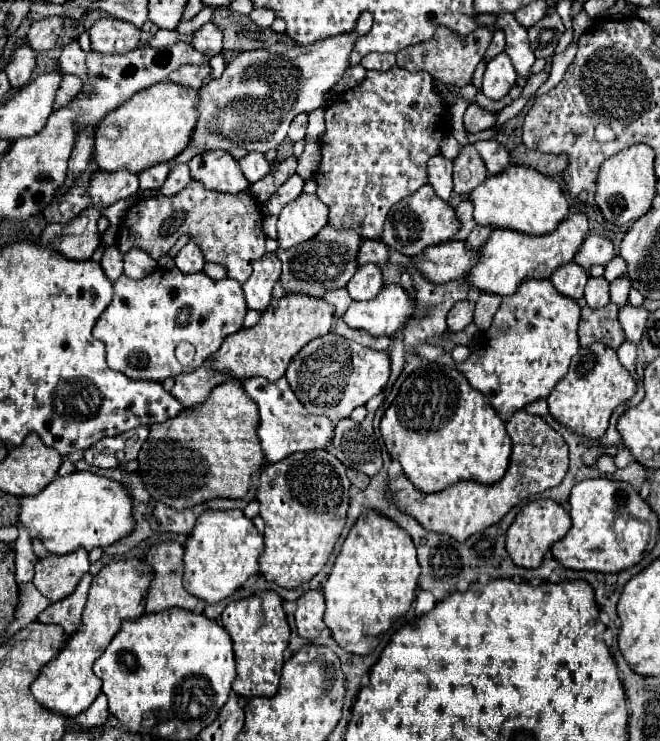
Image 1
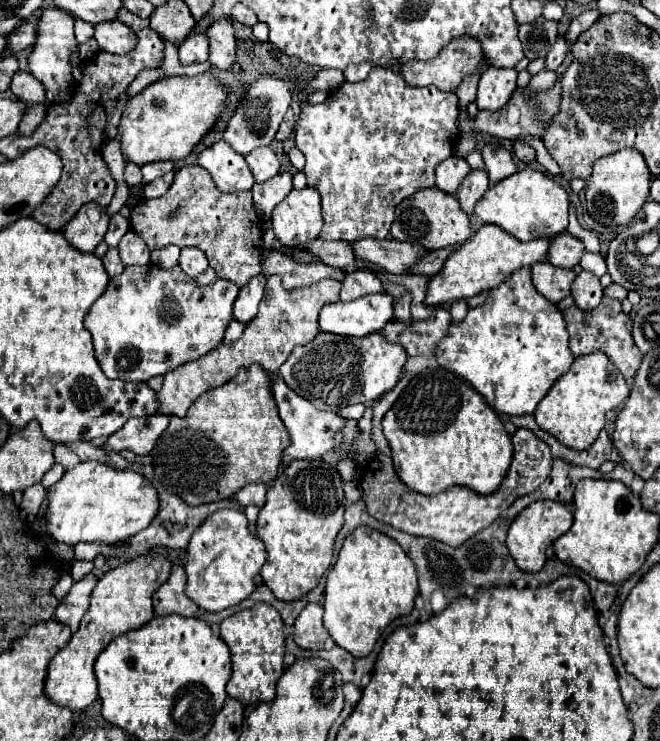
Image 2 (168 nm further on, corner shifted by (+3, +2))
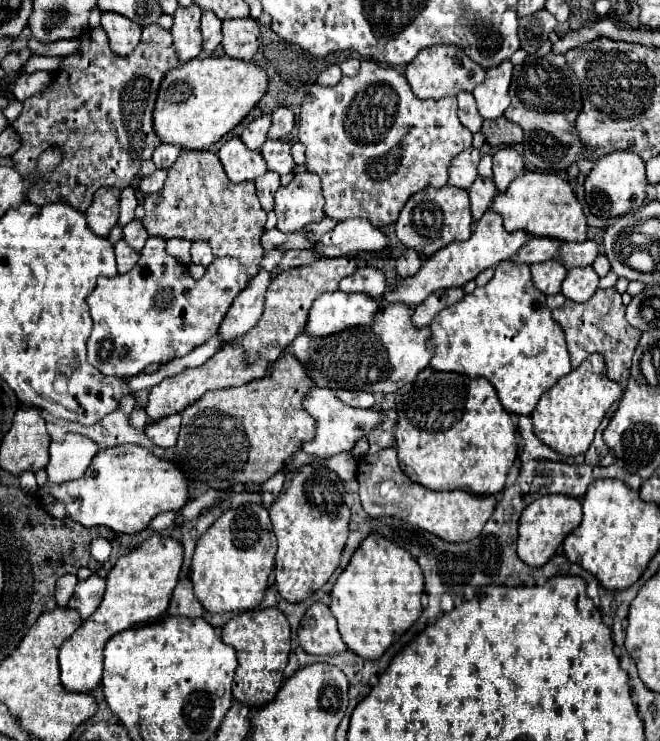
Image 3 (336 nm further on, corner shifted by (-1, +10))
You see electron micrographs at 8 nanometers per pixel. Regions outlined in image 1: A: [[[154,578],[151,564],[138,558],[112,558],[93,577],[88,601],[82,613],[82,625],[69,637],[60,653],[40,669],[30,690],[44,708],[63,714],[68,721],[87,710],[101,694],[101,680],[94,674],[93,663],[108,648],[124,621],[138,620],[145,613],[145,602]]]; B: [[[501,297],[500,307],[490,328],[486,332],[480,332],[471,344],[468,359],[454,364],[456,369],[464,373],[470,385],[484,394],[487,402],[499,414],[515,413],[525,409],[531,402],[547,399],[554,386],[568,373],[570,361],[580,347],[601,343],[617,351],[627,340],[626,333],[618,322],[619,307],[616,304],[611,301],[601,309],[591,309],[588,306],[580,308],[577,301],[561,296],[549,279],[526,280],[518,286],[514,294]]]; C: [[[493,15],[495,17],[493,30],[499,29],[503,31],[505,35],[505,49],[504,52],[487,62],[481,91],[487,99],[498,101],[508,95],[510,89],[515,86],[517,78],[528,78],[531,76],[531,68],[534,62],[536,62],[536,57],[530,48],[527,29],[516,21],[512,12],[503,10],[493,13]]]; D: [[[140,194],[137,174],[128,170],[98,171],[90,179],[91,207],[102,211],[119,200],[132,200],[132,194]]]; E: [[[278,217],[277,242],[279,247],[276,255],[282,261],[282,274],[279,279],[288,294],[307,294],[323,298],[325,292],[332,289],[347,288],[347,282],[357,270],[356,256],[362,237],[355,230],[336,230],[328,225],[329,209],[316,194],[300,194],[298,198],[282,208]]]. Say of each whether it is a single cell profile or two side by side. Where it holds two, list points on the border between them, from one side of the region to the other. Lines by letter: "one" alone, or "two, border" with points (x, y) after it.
A: one
B: two, border (581, 308), (576, 330), (577, 343), (581, 346)
C: two, border (504, 51), (511, 62), (513, 70), (519, 76)
D: one
E: two, border (327, 225), (306, 241), (287, 248), (279, 247)

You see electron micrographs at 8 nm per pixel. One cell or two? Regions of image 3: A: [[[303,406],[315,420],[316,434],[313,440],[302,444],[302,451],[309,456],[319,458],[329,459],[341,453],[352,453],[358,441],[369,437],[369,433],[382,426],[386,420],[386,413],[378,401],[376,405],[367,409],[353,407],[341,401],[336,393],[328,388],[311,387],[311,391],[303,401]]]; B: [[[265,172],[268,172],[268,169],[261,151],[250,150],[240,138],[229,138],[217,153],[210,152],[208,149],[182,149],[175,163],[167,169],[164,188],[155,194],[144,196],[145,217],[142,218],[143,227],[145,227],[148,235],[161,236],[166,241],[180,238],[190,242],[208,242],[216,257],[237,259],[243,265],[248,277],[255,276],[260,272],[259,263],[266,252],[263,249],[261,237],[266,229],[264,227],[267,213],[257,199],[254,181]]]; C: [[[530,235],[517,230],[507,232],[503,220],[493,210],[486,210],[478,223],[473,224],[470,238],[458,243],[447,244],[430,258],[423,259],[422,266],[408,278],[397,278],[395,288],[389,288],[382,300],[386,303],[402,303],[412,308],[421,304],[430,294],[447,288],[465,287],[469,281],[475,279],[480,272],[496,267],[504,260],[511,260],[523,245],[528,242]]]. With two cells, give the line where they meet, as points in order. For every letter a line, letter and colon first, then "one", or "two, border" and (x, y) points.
A: one
B: two, border (217, 153), (223, 171), (229, 179), (236, 182), (253, 181)
C: one

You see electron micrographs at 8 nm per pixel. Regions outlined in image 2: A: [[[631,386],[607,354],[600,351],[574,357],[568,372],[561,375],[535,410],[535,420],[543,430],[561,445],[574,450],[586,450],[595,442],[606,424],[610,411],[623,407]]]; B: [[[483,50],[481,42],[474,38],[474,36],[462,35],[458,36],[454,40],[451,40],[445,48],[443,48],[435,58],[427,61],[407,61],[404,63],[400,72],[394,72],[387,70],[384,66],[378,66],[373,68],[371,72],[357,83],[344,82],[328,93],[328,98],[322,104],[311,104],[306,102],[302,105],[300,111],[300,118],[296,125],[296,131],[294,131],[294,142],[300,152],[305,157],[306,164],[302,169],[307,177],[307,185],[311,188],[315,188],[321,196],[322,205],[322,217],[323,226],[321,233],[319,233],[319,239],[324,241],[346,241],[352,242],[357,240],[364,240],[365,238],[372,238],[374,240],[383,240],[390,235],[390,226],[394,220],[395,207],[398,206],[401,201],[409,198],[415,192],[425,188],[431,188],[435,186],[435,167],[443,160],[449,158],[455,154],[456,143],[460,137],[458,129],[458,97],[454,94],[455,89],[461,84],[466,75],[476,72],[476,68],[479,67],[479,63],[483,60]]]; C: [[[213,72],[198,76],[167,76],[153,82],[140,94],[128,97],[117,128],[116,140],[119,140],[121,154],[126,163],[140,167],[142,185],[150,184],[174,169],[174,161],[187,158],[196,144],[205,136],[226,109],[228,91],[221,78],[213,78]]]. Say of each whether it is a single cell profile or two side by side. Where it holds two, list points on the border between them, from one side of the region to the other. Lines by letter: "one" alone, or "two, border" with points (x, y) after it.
A: one
B: two, border (400, 72), (410, 85), (433, 84), (440, 90), (453, 93)
C: two, border (173, 161), (170, 159), (150, 161), (139, 166)

